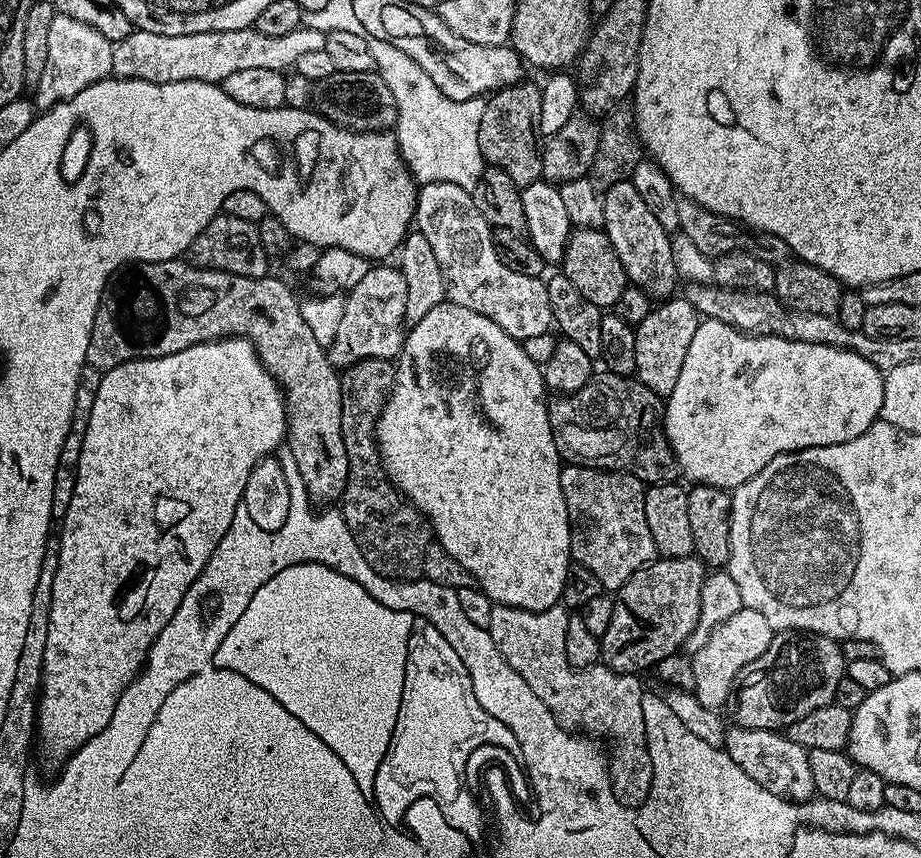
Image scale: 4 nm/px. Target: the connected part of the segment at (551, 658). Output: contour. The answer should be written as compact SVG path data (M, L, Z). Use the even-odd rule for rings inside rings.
M563 603L541 612L493 604L487 630L502 658L514 671L522 674L522 682L538 694L541 702L546 702L563 728L606 745L608 768L618 768L618 758L647 758L648 739L644 733L646 689L640 685L641 677L631 672L615 672L602 662L589 668L572 668L570 662L566 662L564 645L564 625L569 615L569 609Z

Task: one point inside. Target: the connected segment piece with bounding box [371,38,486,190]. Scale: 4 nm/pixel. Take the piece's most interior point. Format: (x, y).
(438, 137)

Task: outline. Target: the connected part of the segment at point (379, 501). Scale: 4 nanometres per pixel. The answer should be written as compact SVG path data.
M359 360L349 368L340 372L342 386L342 442L346 442L346 458L348 459L348 477L342 497L342 515L350 534L354 534L354 542L362 550L366 562L375 572L383 574L392 580L416 580L422 576L426 548L434 543L434 533L431 524L419 510L416 509L400 493L400 489L388 479L388 471L380 461L380 445L376 443L376 419L382 414L384 403L392 391L396 381L396 364L392 360Z

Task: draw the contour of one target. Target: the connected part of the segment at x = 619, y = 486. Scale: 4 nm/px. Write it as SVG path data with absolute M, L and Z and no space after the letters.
M568 462L561 467L560 485L566 498L573 561L590 570L601 589L619 590L639 568L657 559L654 538L650 538L646 523L646 486L641 480L628 472Z

